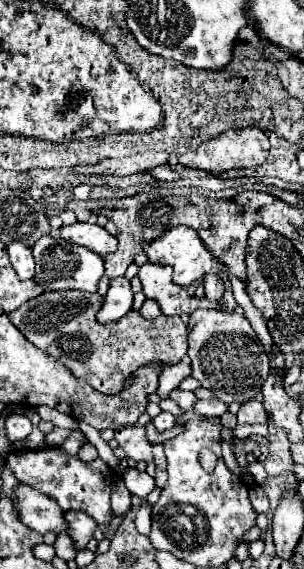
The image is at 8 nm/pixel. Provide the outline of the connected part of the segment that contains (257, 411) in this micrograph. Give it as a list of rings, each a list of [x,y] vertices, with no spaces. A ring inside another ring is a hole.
[[[249,400],[239,408],[237,420],[239,424],[265,424],[267,412],[259,400]]]

